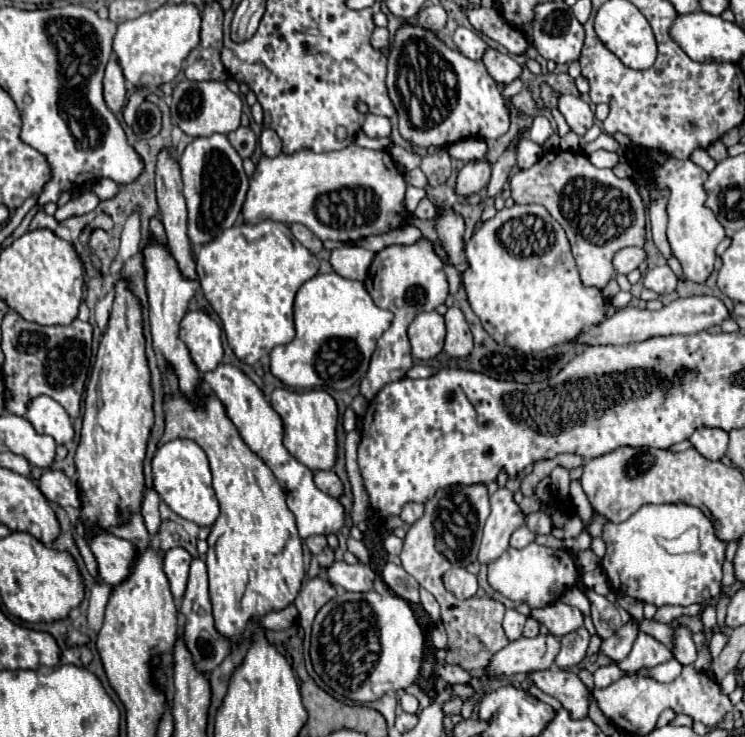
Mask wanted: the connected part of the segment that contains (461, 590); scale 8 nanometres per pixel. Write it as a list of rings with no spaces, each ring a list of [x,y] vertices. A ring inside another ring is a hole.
[[[452,569],[444,575],[444,585],[452,591],[458,599],[470,599],[478,591],[476,575],[468,573],[466,569]]]

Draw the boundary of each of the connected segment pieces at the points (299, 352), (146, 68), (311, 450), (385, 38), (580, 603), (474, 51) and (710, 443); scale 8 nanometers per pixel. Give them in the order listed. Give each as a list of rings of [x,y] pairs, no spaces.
[[[318,273],[296,293],[296,337],[286,345],[274,347],[270,371],[282,383],[296,389],[350,389],[364,377],[376,339],[388,329],[390,321],[392,313],[374,305],[364,283],[340,277],[338,273]]]
[[[164,5],[156,11],[148,11],[138,19],[118,25],[114,35],[114,53],[128,83],[136,89],[156,89],[172,81],[188,53],[200,43],[200,11],[194,5]]]
[[[278,387],[272,391],[272,407],[282,419],[284,447],[290,451],[290,455],[312,471],[332,469],[336,461],[336,425],[338,425],[336,401],[324,389],[296,393]]]
[[[376,27],[374,33],[372,33],[370,43],[372,43],[374,49],[378,49],[378,51],[386,51],[388,45],[390,45],[390,33],[388,33],[388,29],[380,29],[380,27]]]
[[[568,589],[568,591],[564,591],[560,601],[566,603],[566,605],[572,605],[572,607],[578,607],[586,617],[590,617],[590,601],[588,601],[588,597],[584,593]]]
[[[458,27],[454,31],[454,43],[456,43],[458,51],[472,61],[480,61],[484,57],[484,51],[488,49],[486,41],[468,27]]]
[[[696,429],[690,437],[692,447],[710,461],[720,461],[728,449],[728,433],[722,429]]]

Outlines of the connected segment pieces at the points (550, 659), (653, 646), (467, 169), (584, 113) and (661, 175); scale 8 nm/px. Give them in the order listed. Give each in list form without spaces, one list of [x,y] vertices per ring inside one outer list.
[[[552,633],[538,635],[534,639],[520,637],[516,641],[510,641],[492,657],[488,671],[494,675],[512,675],[548,669],[554,665],[558,651],[560,639],[556,639]]]
[[[638,633],[630,655],[624,661],[620,661],[618,667],[626,673],[638,673],[640,669],[652,669],[670,659],[672,659],[672,653],[666,645],[662,645],[660,641],[656,641],[646,633]]]
[[[486,159],[482,161],[470,161],[466,163],[460,173],[458,173],[458,179],[456,179],[456,193],[458,195],[474,195],[478,191],[482,191],[486,185],[488,185],[488,179],[490,179],[490,163]]]
[[[560,95],[558,111],[564,115],[566,123],[576,135],[584,135],[594,125],[594,113],[580,97],[574,95]]]
[[[668,157],[664,163],[652,169],[652,181],[656,189],[670,191],[668,205],[666,205],[666,213],[668,213],[666,235],[668,235],[672,253],[680,261],[684,275],[698,283],[706,281],[706,277],[712,273],[714,261],[716,261],[716,247],[726,237],[724,227],[718,223],[716,215],[706,207],[706,199],[708,199],[708,193],[704,189],[706,179],[708,179],[708,173],[690,159],[680,161],[680,159]]]

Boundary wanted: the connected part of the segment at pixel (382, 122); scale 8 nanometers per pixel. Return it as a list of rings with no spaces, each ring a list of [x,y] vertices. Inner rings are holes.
[[[366,113],[366,121],[362,125],[362,131],[368,137],[390,137],[390,121],[384,115]]]

